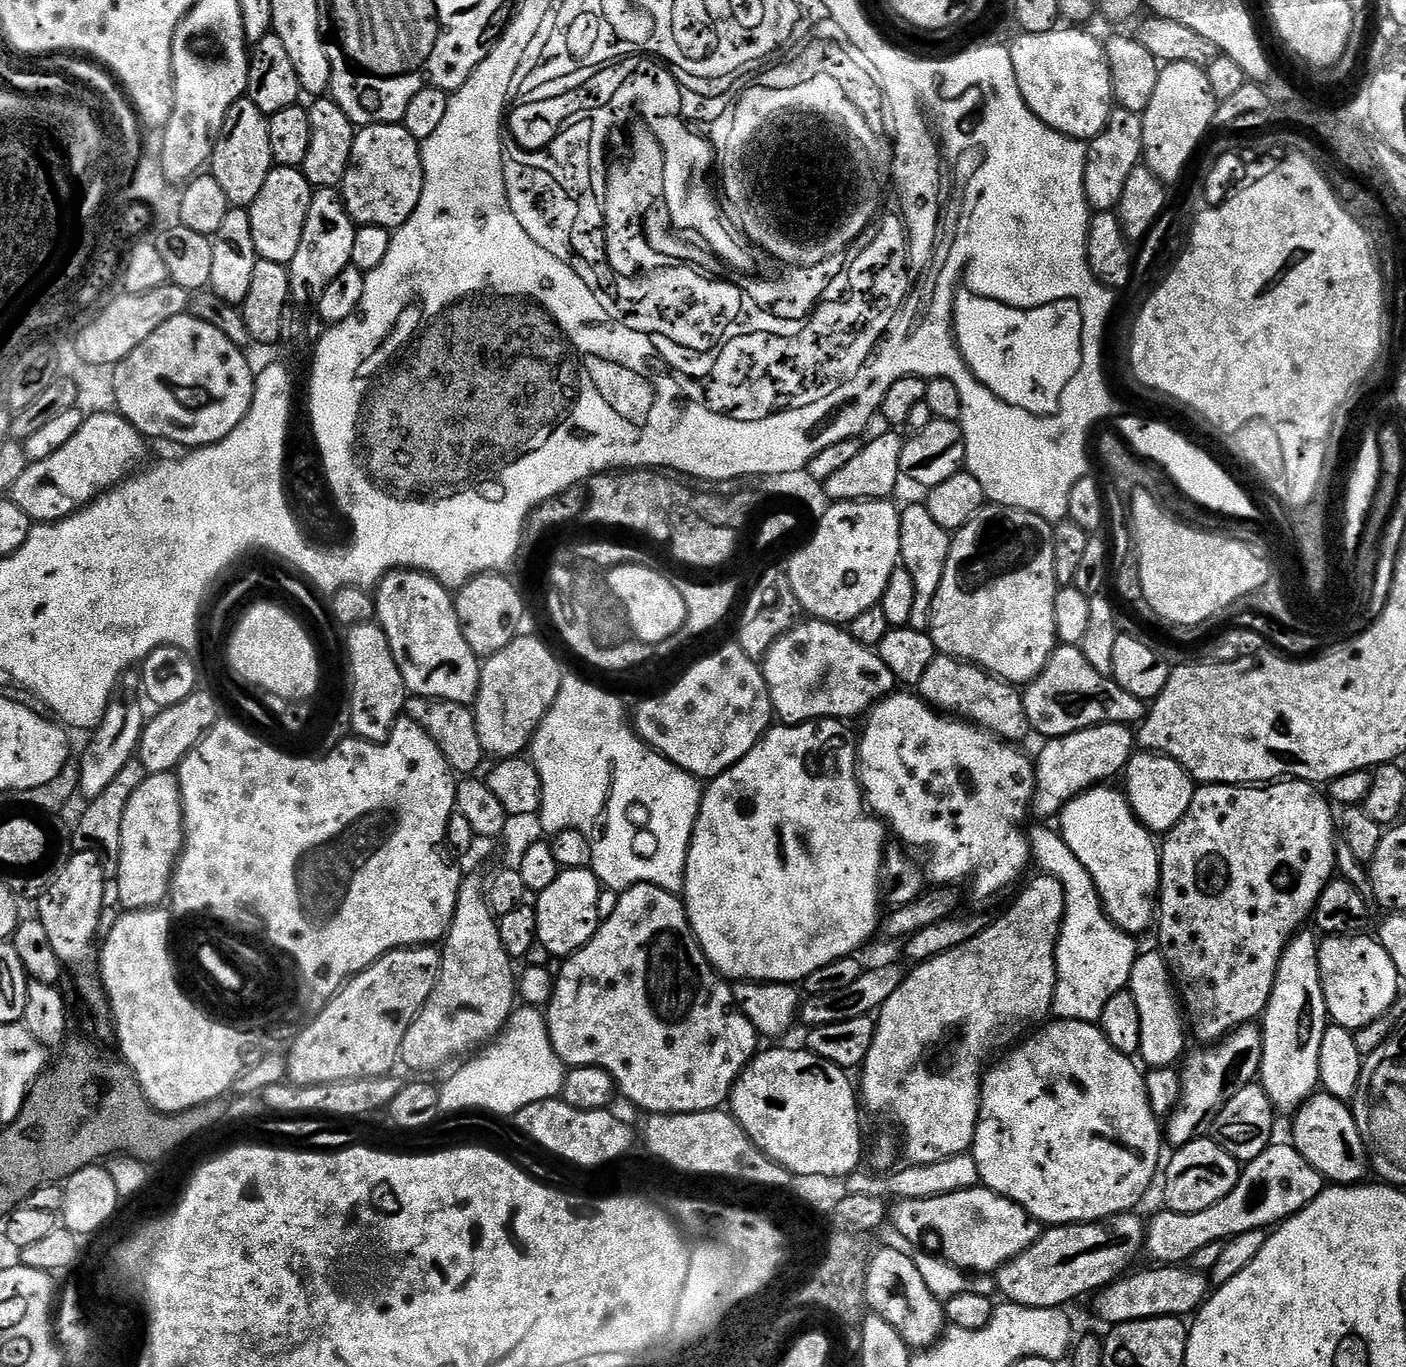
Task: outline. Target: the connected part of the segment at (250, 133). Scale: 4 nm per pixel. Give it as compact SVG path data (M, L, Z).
M250 102L245 103L235 113L230 124L230 131L216 146L216 152L210 161L210 174L218 182L218 186L226 190L229 205L248 208L266 186L268 175L272 173L274 167L268 121L269 117L264 116L262 110L258 110L258 106Z

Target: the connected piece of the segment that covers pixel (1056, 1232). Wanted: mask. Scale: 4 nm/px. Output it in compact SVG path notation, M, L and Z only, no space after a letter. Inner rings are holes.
M1123 1212L1092 1224L1057 1224L1041 1231L1040 1237L1018 1258L1006 1262L995 1273L999 1295L1013 1304L1025 1304L1031 1308L1064 1308L1079 1296L1095 1293L1127 1273L1133 1267L1132 1259L1141 1255L1144 1247L1145 1221L1132 1212Z

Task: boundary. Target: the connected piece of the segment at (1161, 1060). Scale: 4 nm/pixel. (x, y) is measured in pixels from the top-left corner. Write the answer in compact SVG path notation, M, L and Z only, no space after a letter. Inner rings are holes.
M1141 951L1137 955L1134 970L1128 979L1128 988L1132 993L1135 1005L1138 1006L1138 1019L1142 1022L1139 1059L1145 1065L1148 1063L1149 1069L1173 1067L1177 1063L1175 1060L1179 1061L1186 1052L1186 1047L1184 1048L1186 1016L1182 1011L1182 1001L1172 974L1168 970L1168 964L1159 951Z

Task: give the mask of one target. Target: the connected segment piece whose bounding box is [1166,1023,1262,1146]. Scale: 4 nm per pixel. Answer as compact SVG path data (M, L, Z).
M1255 1023L1244 1024L1241 1028L1235 1028L1223 1040L1197 1049L1197 1052L1187 1053L1183 1061L1184 1068L1179 1069L1180 1101L1166 1120L1166 1140L1172 1146L1188 1144L1197 1139L1201 1135L1200 1127L1209 1123L1213 1113L1242 1085L1253 1083L1257 1079L1262 1056L1262 1034Z

